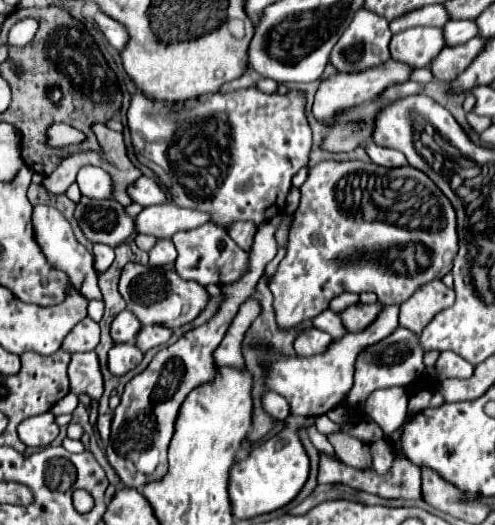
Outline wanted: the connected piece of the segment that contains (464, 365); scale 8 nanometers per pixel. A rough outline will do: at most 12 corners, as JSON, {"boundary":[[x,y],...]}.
{"boundary":[[452,351],[440,353],[436,375],[468,379],[474,367]]}

